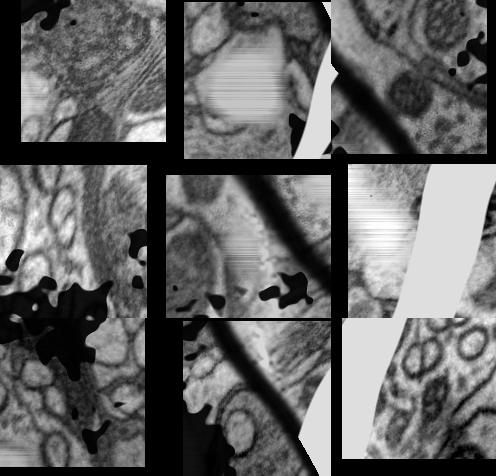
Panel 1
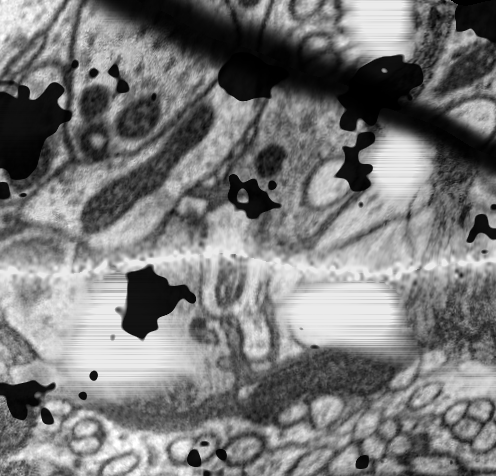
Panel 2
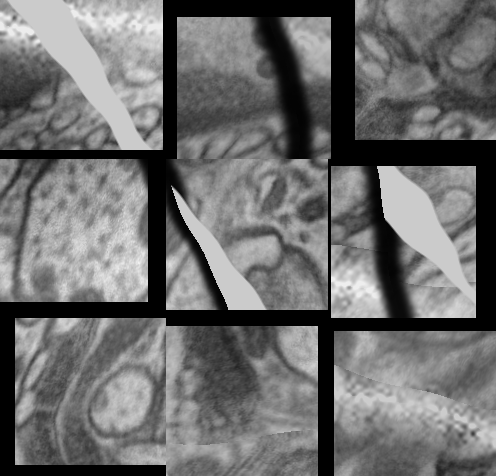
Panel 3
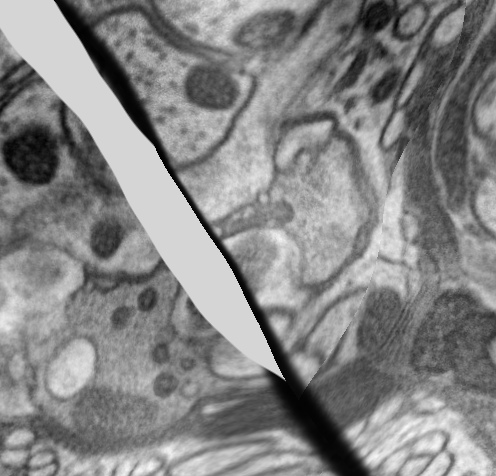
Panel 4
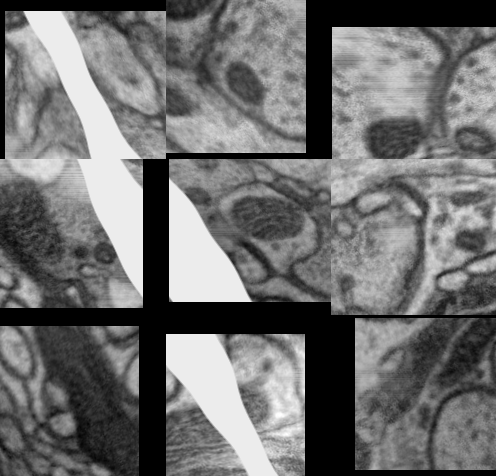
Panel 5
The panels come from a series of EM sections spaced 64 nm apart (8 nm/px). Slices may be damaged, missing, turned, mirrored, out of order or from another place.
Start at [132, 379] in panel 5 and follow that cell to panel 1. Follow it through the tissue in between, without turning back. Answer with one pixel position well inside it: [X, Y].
[102, 337]

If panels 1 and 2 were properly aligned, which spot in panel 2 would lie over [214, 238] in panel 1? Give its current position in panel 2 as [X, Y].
[53, 223]

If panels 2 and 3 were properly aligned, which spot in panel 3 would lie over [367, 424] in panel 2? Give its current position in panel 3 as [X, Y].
[9, 135]

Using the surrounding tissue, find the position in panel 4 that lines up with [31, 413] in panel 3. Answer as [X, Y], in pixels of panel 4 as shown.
[396, 137]

